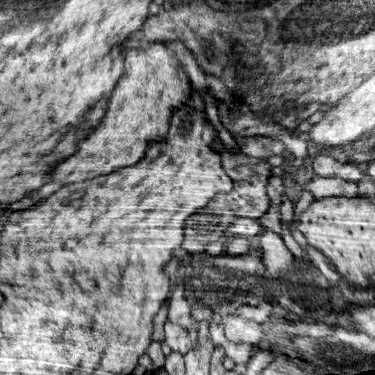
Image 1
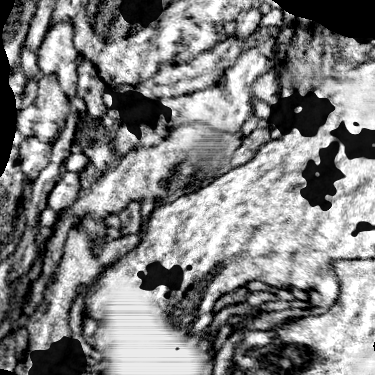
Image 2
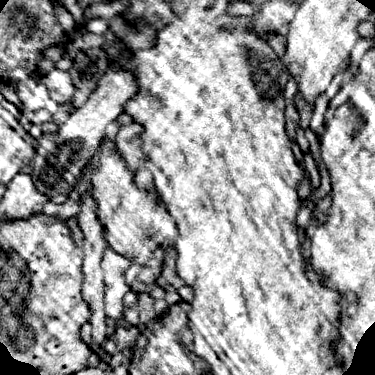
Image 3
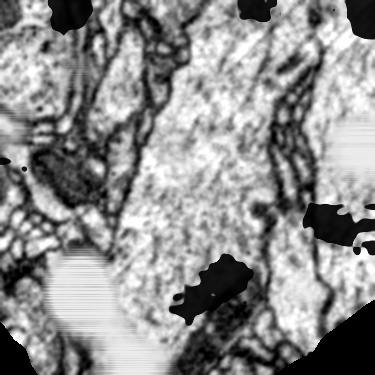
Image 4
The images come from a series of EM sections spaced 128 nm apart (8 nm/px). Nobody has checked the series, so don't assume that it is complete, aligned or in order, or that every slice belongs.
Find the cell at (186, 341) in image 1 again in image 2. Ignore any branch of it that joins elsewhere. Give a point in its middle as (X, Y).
(64, 193)

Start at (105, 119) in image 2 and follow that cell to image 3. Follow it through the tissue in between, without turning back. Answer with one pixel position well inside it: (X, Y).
(22, 198)

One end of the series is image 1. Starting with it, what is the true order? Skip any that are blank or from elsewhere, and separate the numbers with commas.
1, 4, 3, 2

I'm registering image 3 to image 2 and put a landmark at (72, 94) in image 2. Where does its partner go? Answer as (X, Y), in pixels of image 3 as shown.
(21, 174)

